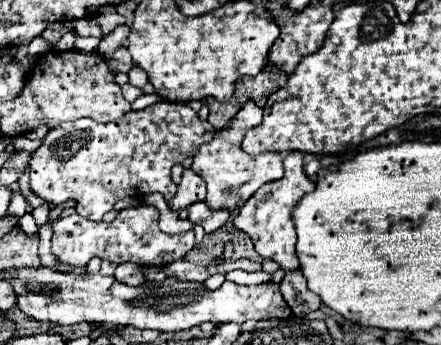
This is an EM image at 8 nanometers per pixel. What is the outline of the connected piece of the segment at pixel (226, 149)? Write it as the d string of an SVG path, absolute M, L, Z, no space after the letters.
M247 102L235 118L215 134L215 138L207 144L201 144L199 152L193 156L193 166L191 170L199 174L205 184L207 184L207 200L205 204L211 210L229 210L229 218L237 216L237 210L257 192L259 186L267 182L275 182L283 178L283 158L281 154L259 154L259 156L249 156L241 150L241 140L245 132L253 126L259 126L263 120L263 110L255 102Z

